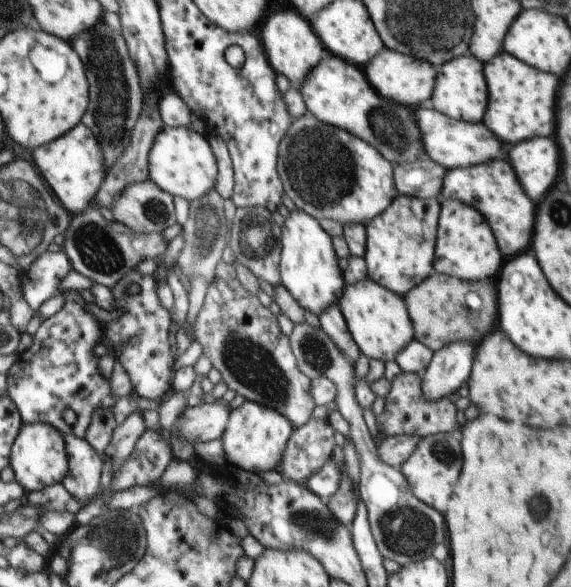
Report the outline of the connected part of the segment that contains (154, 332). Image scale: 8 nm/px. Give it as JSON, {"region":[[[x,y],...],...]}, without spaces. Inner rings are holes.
{"region":[[[136,269],[127,272],[113,287],[110,288],[114,297],[116,308],[123,310],[117,320],[109,322],[104,326],[103,335],[107,343],[114,350],[119,351],[117,361],[125,369],[133,392],[140,397],[158,400],[169,388],[171,378],[171,350],[169,350],[169,312],[160,304],[157,297],[158,284],[154,275],[143,275]],[[129,284],[138,284],[141,290],[138,294],[127,295],[125,288]]]}

